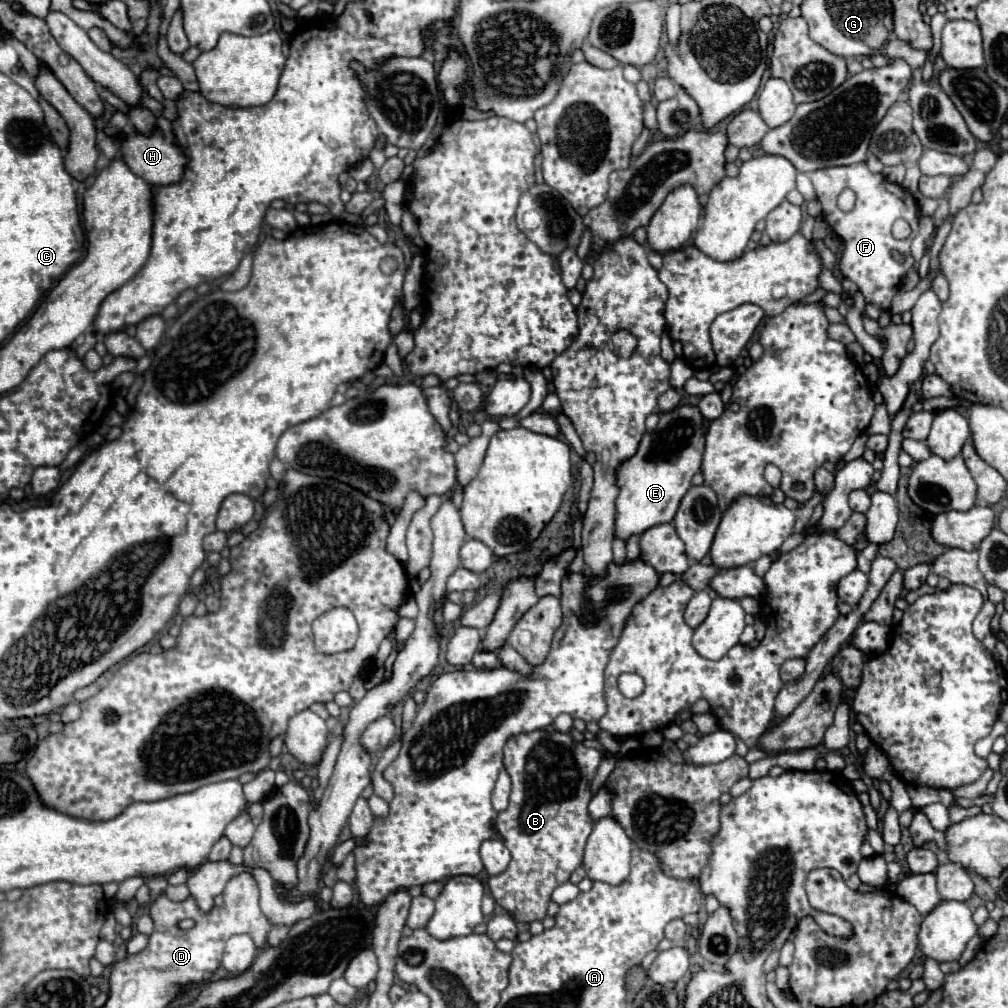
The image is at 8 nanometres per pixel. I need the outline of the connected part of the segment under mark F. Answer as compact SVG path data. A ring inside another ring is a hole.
M864 162L852 166L820 168L818 172L812 172L810 178L816 190L816 198L822 204L824 218L844 246L838 264L842 276L850 278L858 286L868 304L874 304L880 310L890 310L892 298L896 296L902 278L914 264L910 242L918 234L918 208L912 194L902 186L888 182L882 174L872 174ZM840 188L850 188L856 192L856 204L850 212L842 212L836 206ZM898 218L908 220L908 224L912 226L912 234L906 240L896 240L890 232L892 224Z

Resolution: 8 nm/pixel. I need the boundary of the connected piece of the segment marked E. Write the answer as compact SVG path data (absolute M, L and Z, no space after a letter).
M684 404L662 412L656 430L646 432L636 454L616 468L616 486L620 488L616 498L616 538L626 542L630 536L640 536L652 526L674 520L680 500L692 486L692 476L700 470L708 424L696 406Z

